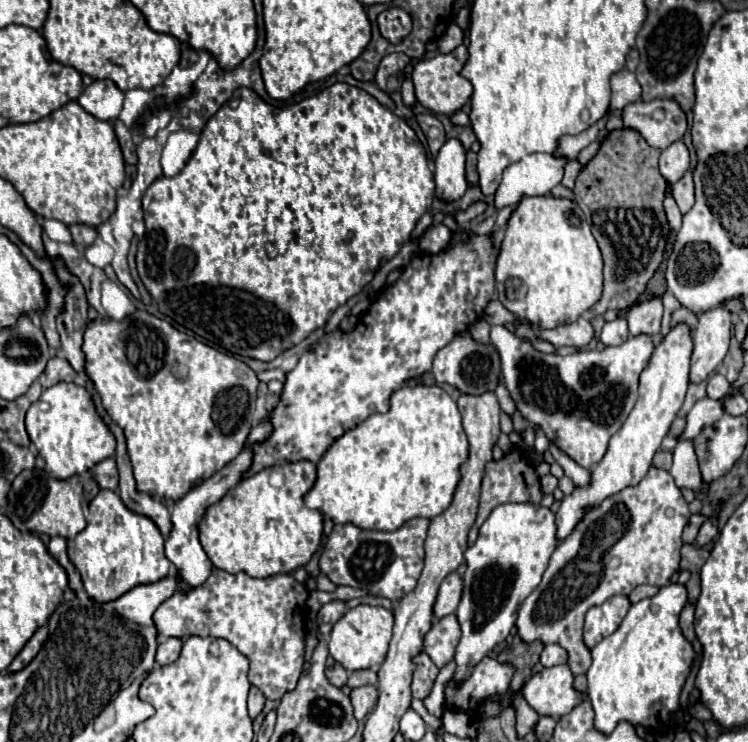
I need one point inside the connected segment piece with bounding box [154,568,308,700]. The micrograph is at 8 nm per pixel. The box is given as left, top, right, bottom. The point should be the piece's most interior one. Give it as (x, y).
(263, 617)

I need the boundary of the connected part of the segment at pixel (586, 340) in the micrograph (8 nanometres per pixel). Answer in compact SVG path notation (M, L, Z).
M580 316L574 324L560 326L554 330L538 330L538 336L546 342L552 342L554 346L588 346L594 340L594 326L588 316Z

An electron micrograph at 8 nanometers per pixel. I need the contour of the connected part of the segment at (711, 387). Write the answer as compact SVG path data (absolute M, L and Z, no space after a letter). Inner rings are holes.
M714 372L708 378L708 396L710 398L722 398L722 396L728 394L728 390L730 390L730 382L722 374Z

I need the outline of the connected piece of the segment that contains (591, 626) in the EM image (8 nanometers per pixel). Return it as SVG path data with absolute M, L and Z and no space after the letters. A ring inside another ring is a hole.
M612 596L608 602L594 606L586 612L584 624L584 642L588 648L594 648L602 638L614 634L622 624L630 608L630 600L626 596Z

